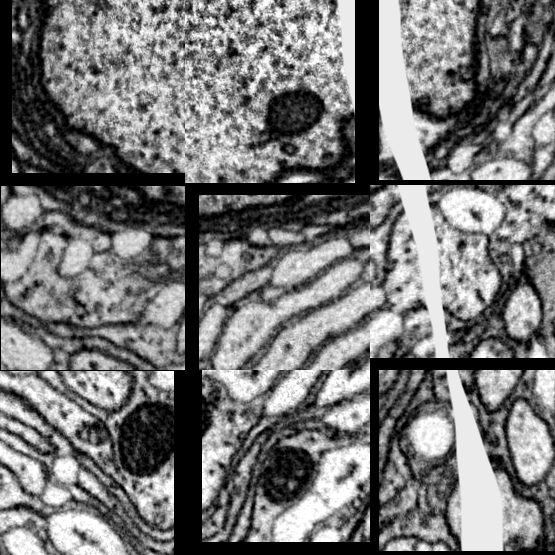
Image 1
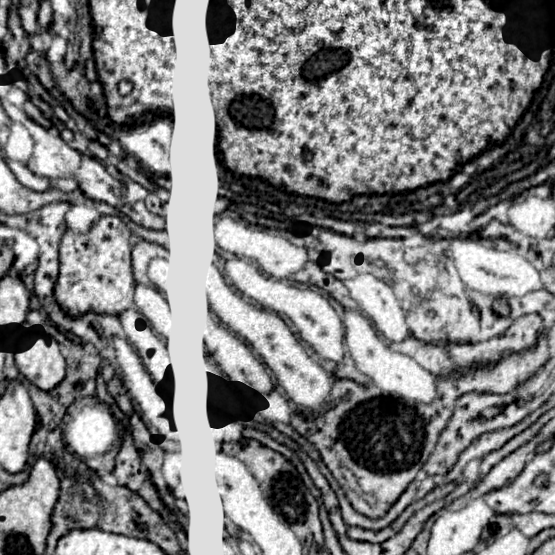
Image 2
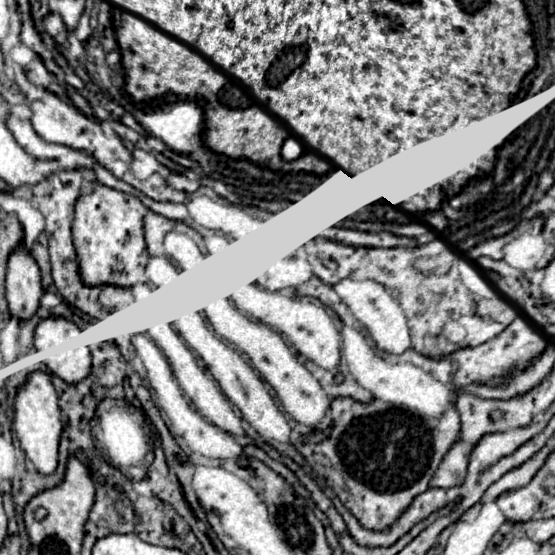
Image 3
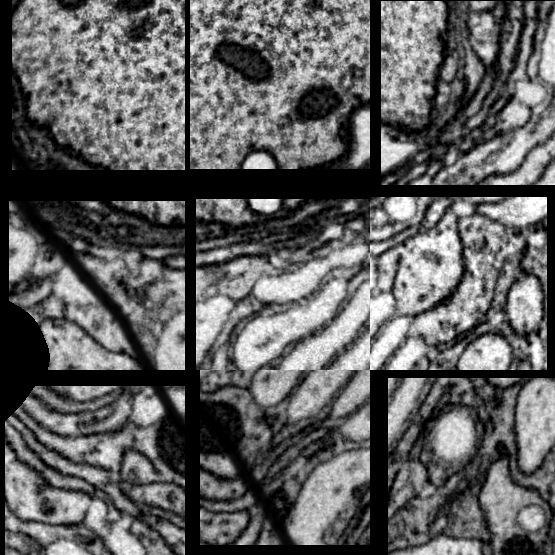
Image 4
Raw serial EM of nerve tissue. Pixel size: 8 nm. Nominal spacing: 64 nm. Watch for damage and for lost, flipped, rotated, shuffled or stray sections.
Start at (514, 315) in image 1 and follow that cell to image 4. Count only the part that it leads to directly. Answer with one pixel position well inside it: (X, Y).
(525, 308)

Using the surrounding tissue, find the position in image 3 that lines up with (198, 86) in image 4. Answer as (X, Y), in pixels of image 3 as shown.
(327, 83)

